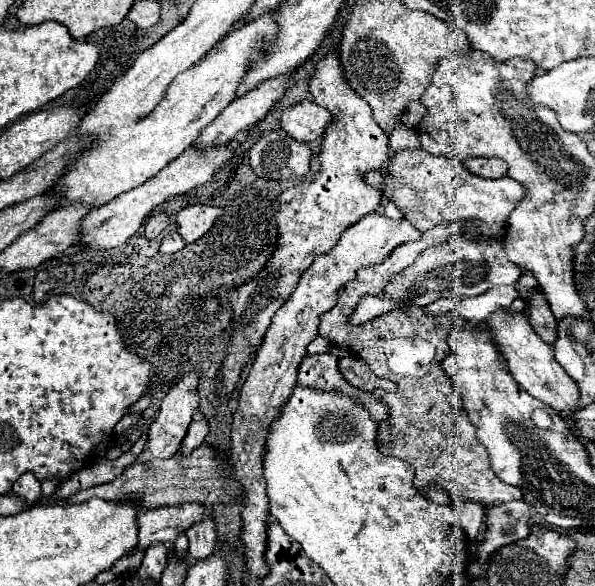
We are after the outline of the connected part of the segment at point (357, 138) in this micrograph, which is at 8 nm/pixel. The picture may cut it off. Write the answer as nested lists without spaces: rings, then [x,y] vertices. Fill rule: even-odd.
[[[336,51],[316,65],[316,73],[310,79],[310,93],[320,107],[334,115],[336,121],[328,127],[328,133],[324,133],[322,139],[322,165],[318,177],[310,183],[298,183],[278,197],[278,247],[268,259],[268,265],[264,265],[256,277],[244,285],[238,285],[238,289],[228,289],[226,299],[234,311],[234,325],[230,331],[230,343],[218,367],[224,381],[222,397],[228,397],[228,393],[238,387],[238,381],[242,383],[240,375],[248,365],[252,365],[254,353],[260,349],[274,313],[294,293],[302,273],[308,269],[308,265],[312,265],[314,257],[328,253],[350,225],[360,221],[360,217],[376,211],[384,195],[380,189],[376,189],[376,185],[368,185],[364,177],[372,171],[388,173],[388,137],[374,121],[372,107],[348,87]]]

